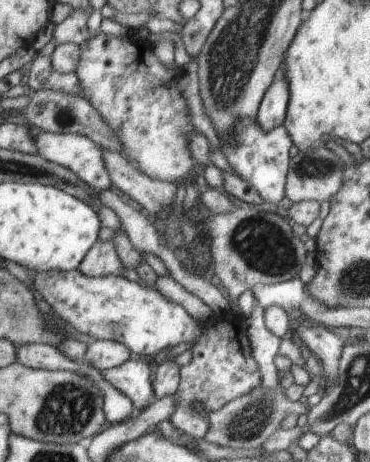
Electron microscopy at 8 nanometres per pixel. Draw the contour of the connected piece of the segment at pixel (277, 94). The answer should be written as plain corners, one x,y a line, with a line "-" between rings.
281,74
281,78
275,78
275,83
272,83
266,90
266,94
259,104
258,113
255,116
255,125
261,128
273,128
277,125
282,125
286,110
288,98
287,80

